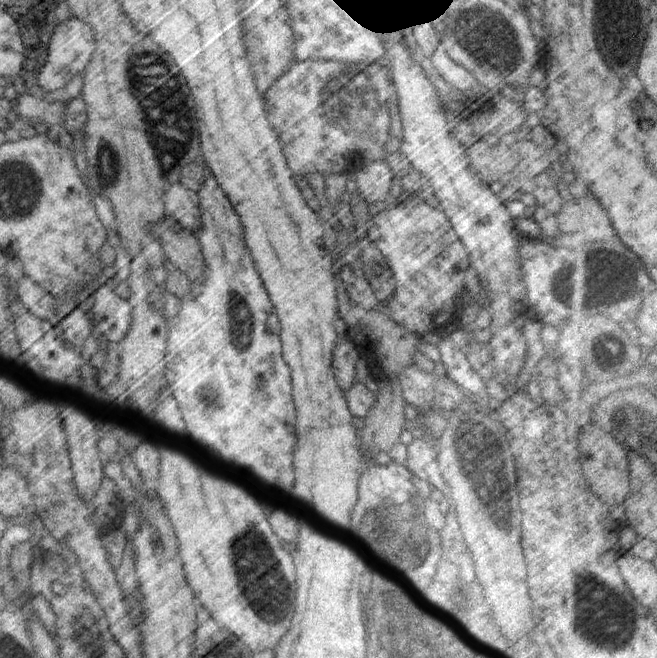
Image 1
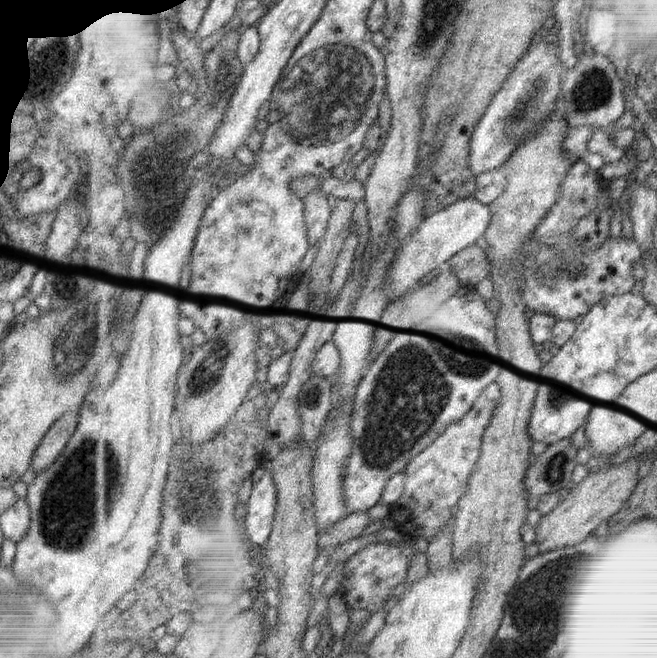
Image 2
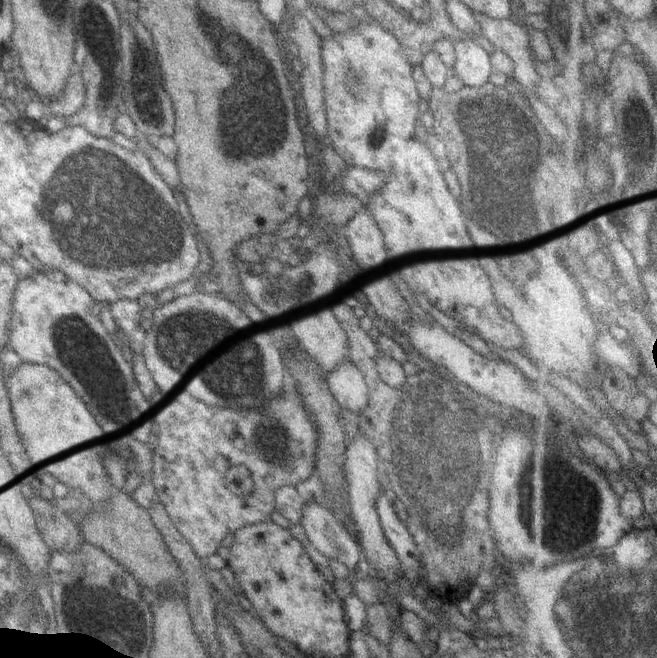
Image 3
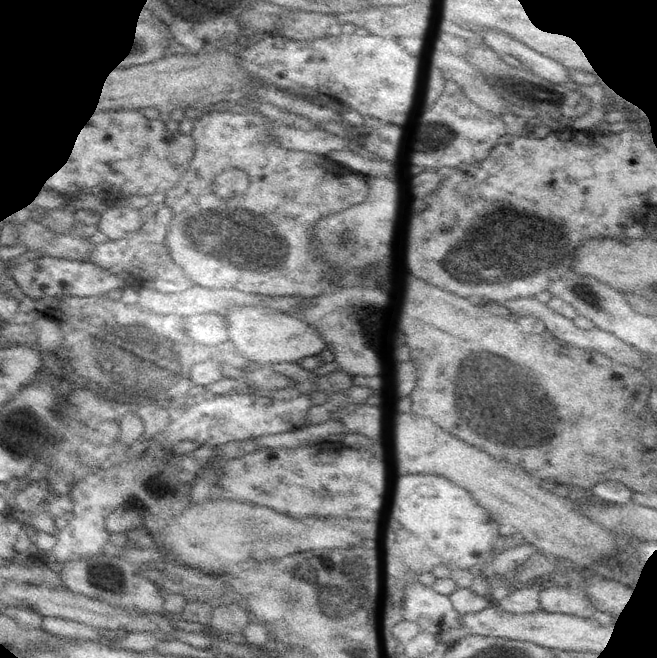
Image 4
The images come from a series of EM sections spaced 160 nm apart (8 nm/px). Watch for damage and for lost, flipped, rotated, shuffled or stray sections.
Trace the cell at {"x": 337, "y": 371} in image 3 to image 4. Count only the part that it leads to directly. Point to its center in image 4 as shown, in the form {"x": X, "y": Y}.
{"x": 209, "y": 328}

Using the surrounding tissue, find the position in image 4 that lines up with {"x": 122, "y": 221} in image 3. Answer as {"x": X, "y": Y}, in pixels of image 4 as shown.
{"x": 502, "y": 243}

